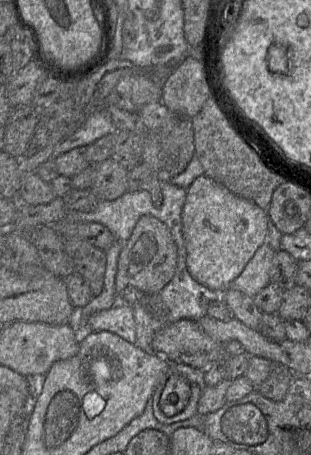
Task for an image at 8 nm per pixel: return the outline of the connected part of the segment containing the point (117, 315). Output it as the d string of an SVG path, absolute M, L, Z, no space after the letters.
M124 302L116 303L110 309L93 314L88 324L94 332L109 331L131 344L135 343L136 326L133 308Z

